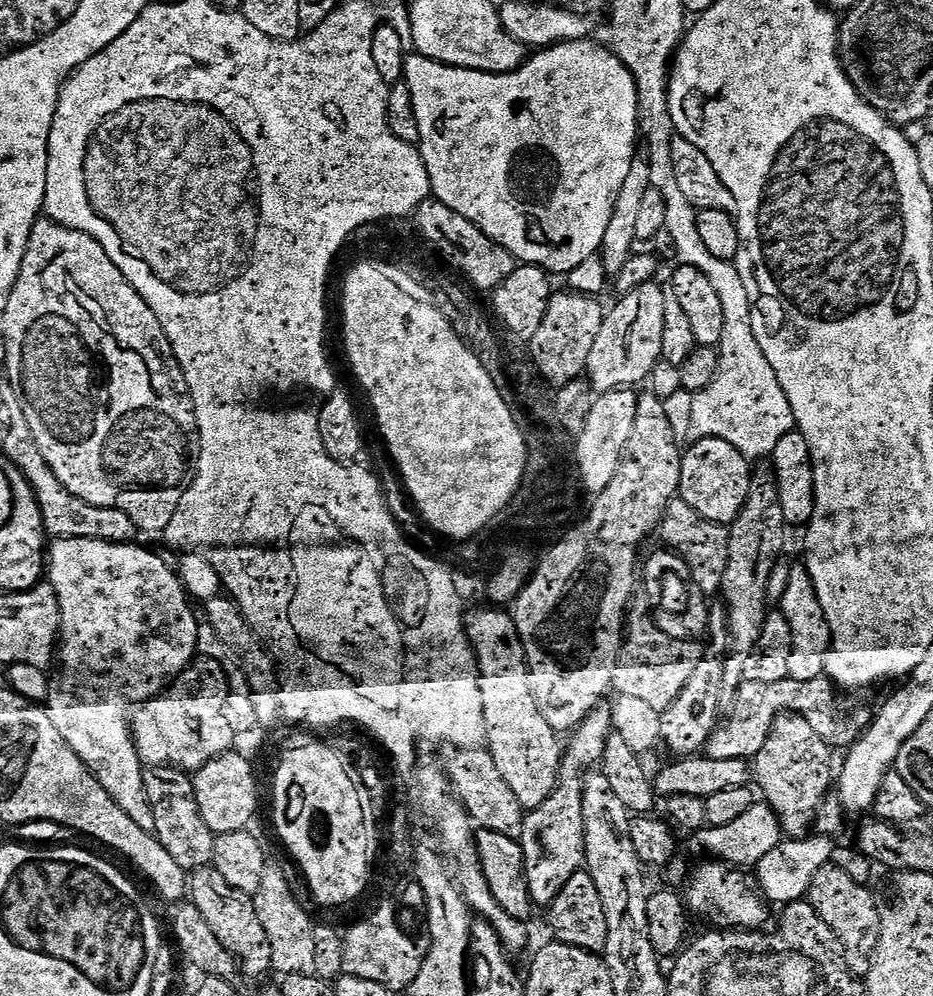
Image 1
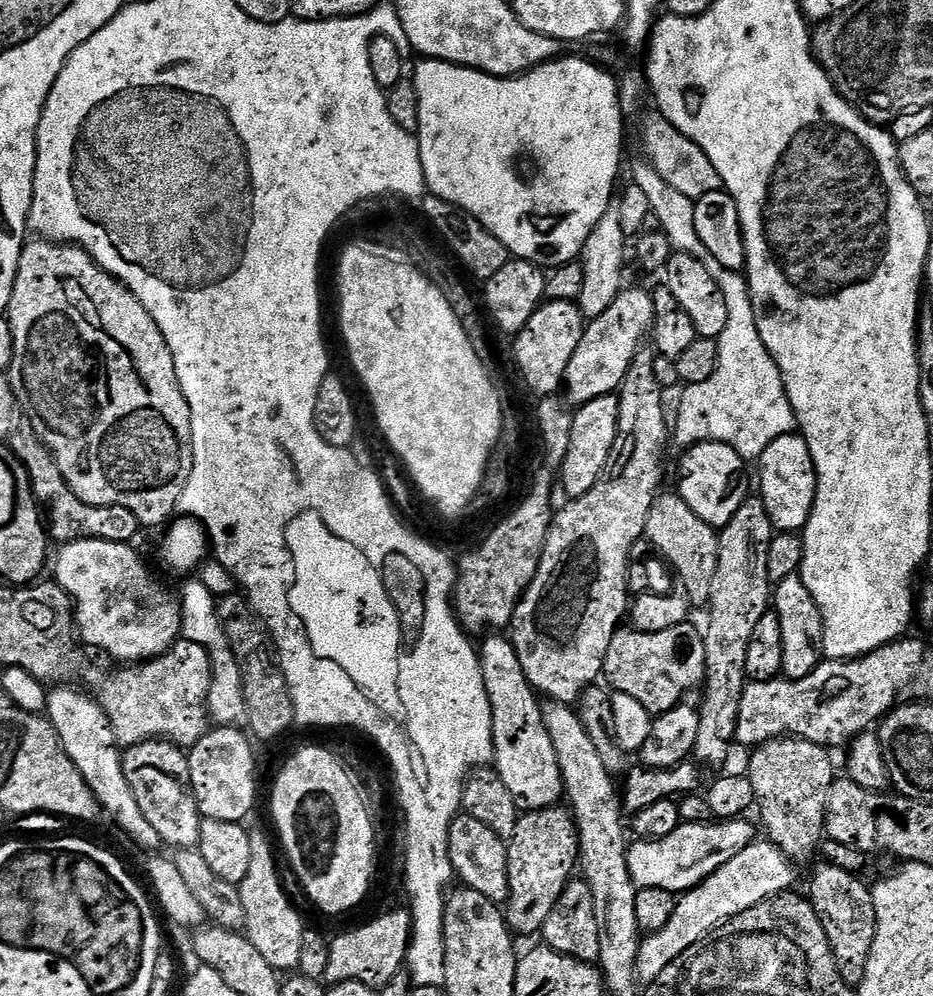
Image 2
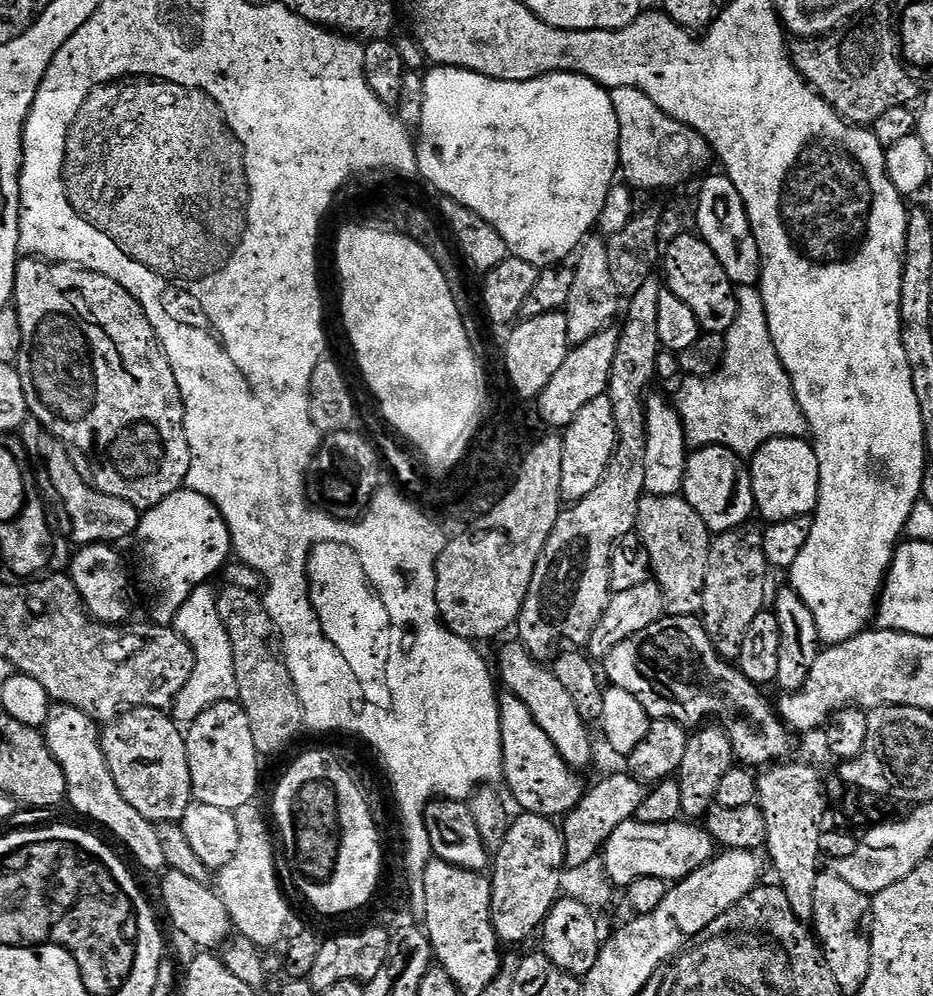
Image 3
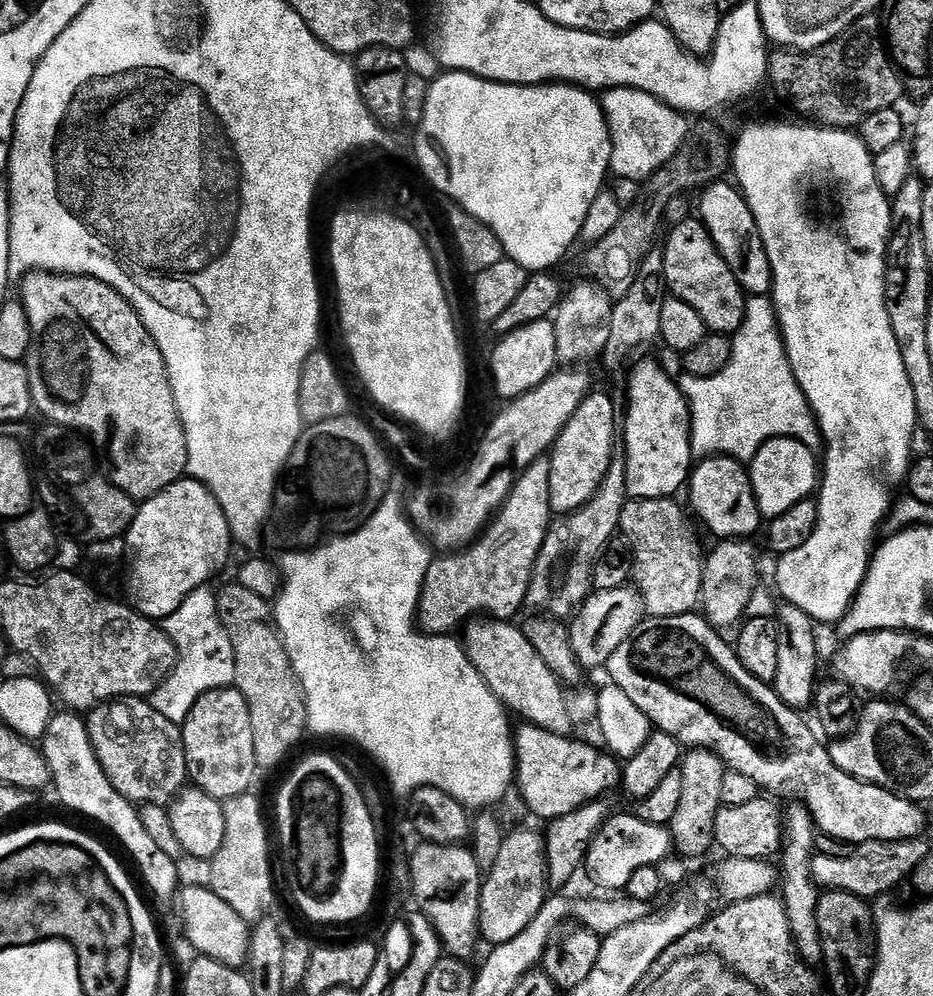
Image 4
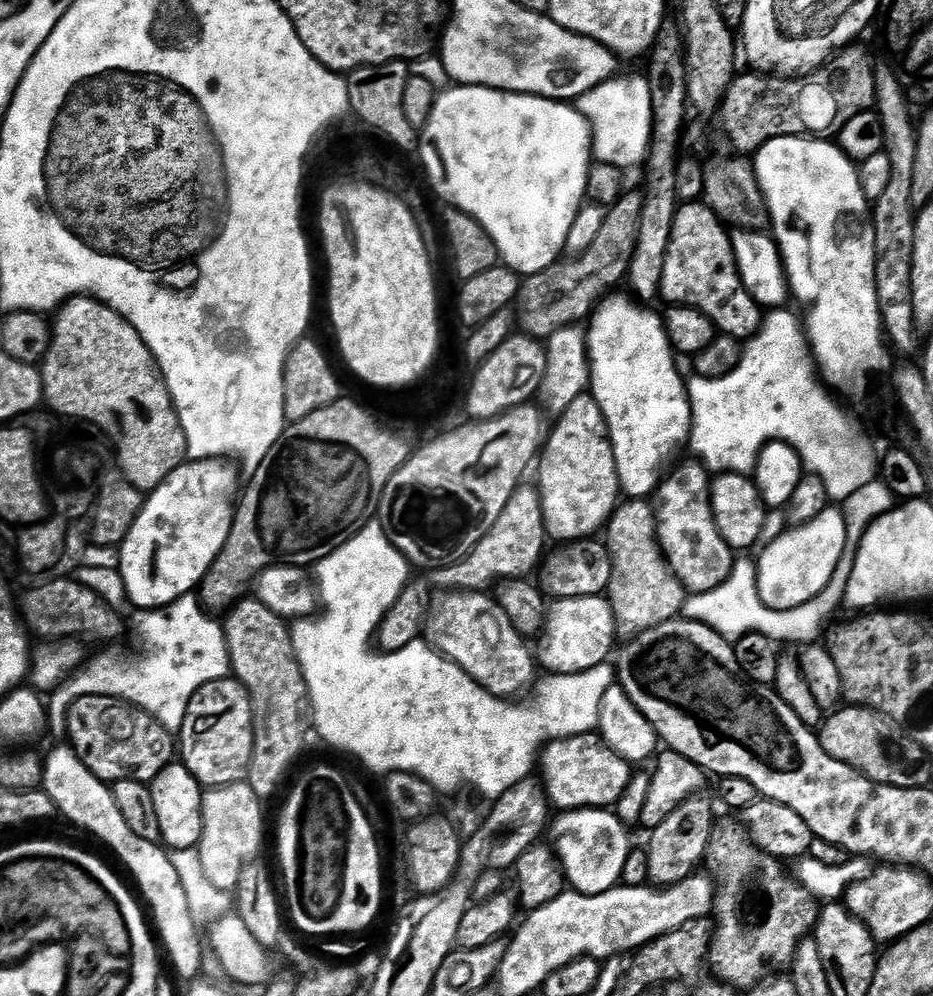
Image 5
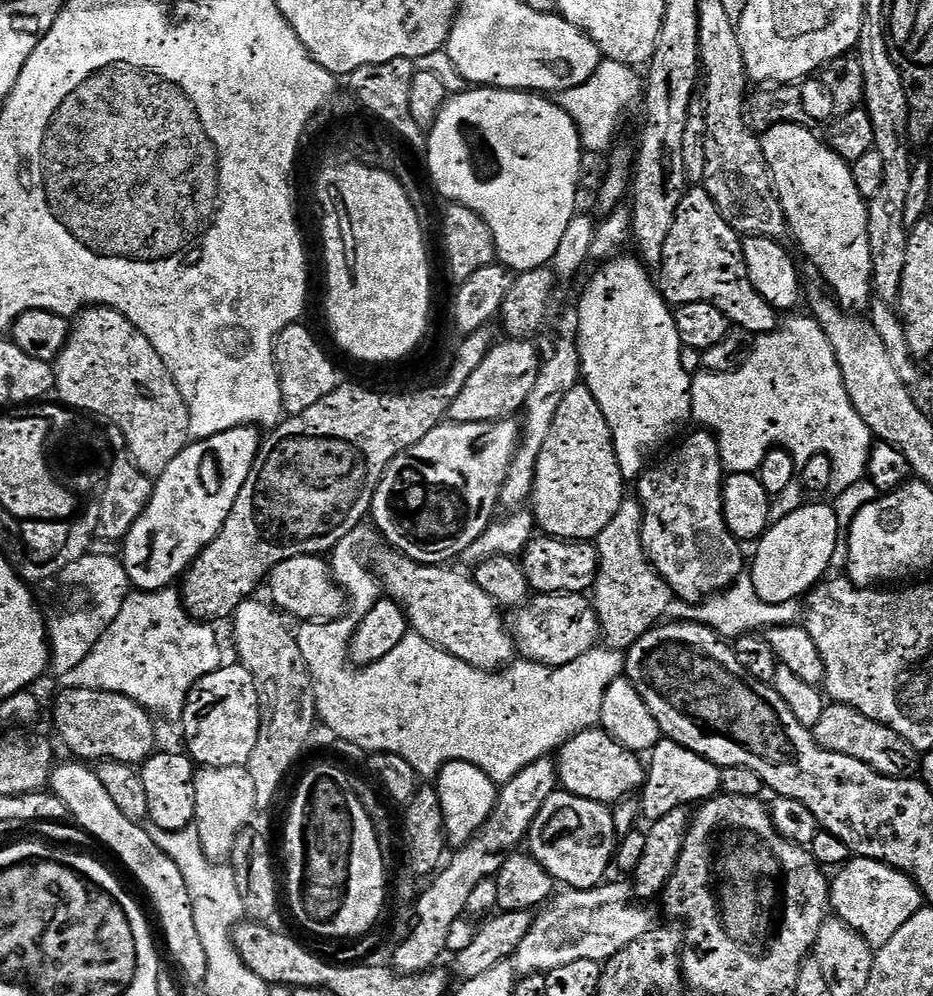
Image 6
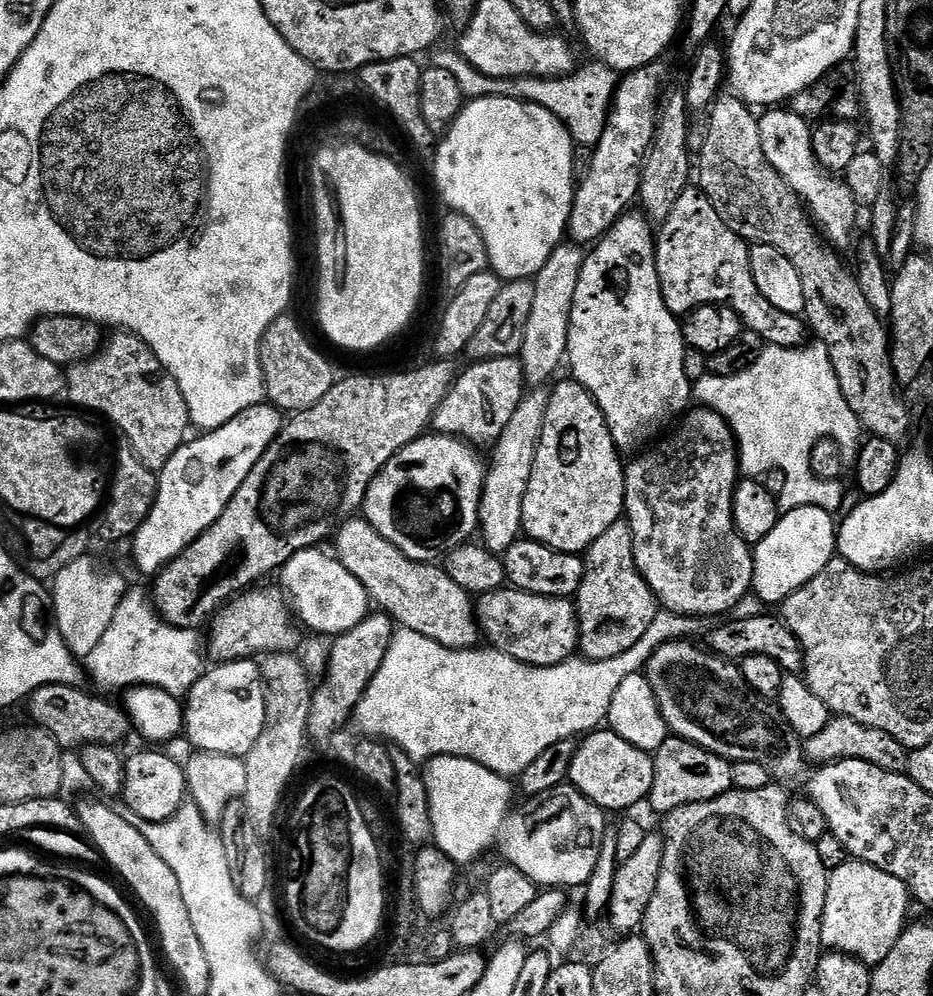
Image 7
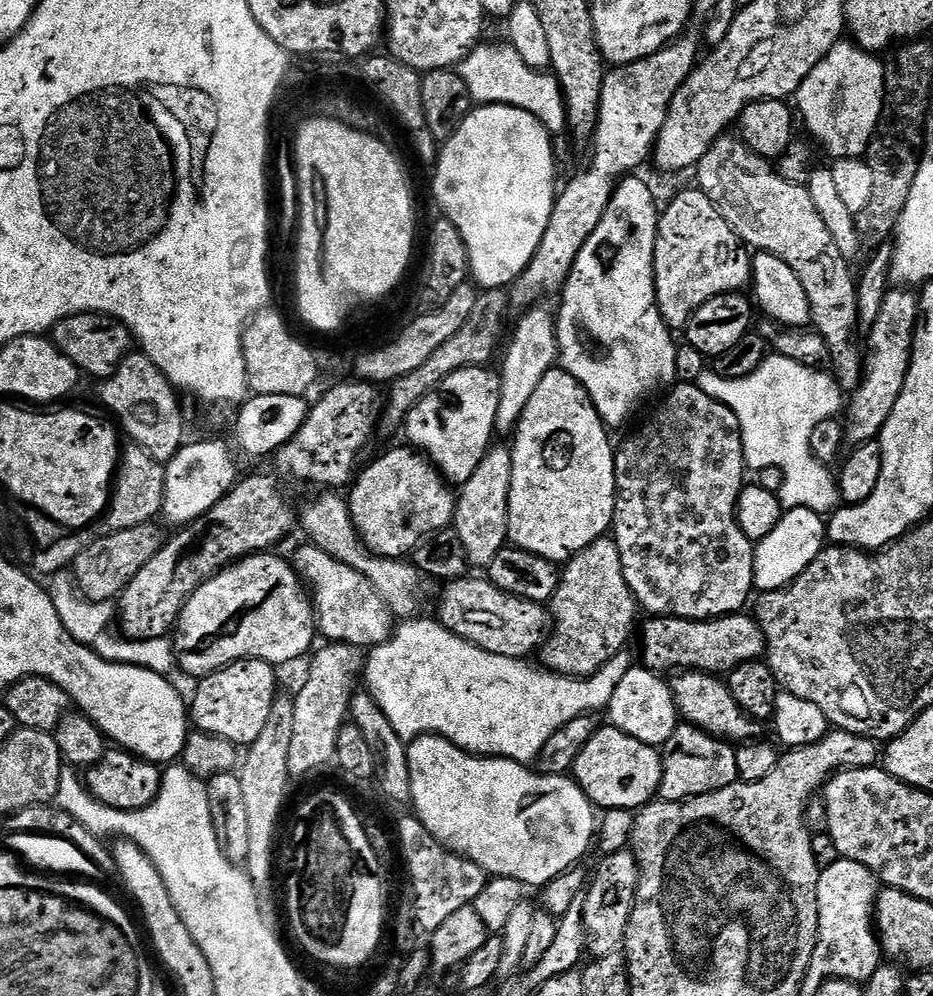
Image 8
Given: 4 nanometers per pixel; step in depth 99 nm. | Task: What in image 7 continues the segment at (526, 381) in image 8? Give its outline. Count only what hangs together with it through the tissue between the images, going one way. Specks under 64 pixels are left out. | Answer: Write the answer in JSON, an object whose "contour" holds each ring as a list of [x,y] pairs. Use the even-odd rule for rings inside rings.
{"contour":[[[562,242],[552,251],[552,256],[542,266],[542,270],[534,277],[532,289],[534,290],[534,300],[530,302],[530,312],[524,323],[524,329],[520,331],[518,359],[520,369],[523,372],[523,379],[532,386],[540,386],[547,376],[552,376],[556,372],[556,367],[562,364],[565,357],[568,343],[568,311],[572,306],[574,286],[576,285],[578,274],[584,265],[585,249],[575,242]]]}

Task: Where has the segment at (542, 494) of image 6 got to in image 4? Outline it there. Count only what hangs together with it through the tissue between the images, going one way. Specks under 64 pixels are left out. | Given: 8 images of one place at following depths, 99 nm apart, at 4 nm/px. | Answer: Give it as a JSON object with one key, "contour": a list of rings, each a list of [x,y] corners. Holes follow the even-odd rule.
{"contour":[[[589,391],[584,401],[578,406],[578,410],[566,422],[566,426],[560,431],[560,437],[550,449],[550,502],[552,511],[556,514],[571,514],[576,509],[592,499],[592,495],[600,489],[600,484],[608,472],[610,462],[614,459],[612,443],[618,440],[618,412],[616,416],[616,404],[604,392]]]}

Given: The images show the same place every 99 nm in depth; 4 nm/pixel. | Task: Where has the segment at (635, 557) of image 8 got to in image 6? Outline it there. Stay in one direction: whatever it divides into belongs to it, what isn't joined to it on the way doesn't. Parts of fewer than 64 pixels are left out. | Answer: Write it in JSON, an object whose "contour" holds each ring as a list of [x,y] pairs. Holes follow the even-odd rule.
{"contour":[[[696,430],[693,436],[686,437],[665,460],[655,464],[656,461],[645,468],[634,484],[637,492],[635,495],[644,512],[644,520],[640,524],[644,555],[677,601],[697,605],[729,589],[739,576],[746,572],[746,556],[744,560],[744,552],[740,549],[743,548],[741,541],[732,535],[724,517],[726,469],[720,461],[720,447],[711,432]]]}

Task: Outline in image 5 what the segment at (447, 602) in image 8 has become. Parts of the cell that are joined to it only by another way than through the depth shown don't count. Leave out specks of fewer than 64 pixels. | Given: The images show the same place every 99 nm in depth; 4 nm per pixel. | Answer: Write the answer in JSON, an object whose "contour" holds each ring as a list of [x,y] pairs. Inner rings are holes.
{"contour":[[[603,595],[557,599],[548,609],[548,627],[542,636],[544,649],[540,656],[538,652],[538,660],[552,674],[585,672],[605,663],[613,655],[612,643],[616,636],[618,629],[611,600]]]}

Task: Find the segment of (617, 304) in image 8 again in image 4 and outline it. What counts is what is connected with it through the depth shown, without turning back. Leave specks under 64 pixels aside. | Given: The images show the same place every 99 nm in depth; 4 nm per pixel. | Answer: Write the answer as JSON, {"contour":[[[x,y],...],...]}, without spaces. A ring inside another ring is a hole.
{"contour":[[[640,360],[632,368],[632,377],[628,380],[628,413],[622,416],[622,444],[628,451],[623,457],[626,470],[626,490],[634,500],[646,498],[672,498],[676,491],[683,489],[690,479],[694,467],[692,451],[692,413],[688,399],[680,391],[680,385],[675,379],[664,373],[660,364],[652,360]]]}

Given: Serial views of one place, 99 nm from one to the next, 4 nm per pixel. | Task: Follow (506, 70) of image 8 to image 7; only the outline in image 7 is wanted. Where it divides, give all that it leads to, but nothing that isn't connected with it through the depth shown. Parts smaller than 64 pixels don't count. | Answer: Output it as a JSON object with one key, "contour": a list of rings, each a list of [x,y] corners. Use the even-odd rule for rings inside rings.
{"contour":[[[459,51],[440,52],[434,60],[438,70],[446,70],[458,82],[465,97],[477,96],[505,96],[515,100],[523,100],[525,104],[542,106],[564,124],[568,133],[572,135],[577,145],[595,145],[600,131],[608,120],[608,109],[612,103],[612,95],[616,93],[618,73],[603,62],[591,62],[583,68],[577,67],[571,75],[566,76],[518,76],[515,78],[501,78],[487,76],[477,71],[465,56]]]}

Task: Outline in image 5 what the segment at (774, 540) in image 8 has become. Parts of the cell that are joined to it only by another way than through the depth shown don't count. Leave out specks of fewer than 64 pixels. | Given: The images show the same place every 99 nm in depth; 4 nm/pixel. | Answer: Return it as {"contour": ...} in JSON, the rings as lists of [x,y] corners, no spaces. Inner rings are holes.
{"contour":[[[836,506],[824,508],[809,524],[797,524],[785,530],[758,556],[757,588],[765,606],[786,611],[810,602],[830,582],[846,546],[846,536],[845,515]]]}

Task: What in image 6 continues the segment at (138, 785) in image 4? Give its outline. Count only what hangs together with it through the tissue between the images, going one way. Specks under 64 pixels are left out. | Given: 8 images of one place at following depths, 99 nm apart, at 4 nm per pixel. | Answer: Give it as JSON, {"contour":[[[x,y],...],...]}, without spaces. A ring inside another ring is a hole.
{"contour":[[[64,688],[56,696],[52,720],[56,723],[56,732],[60,735],[61,742],[76,755],[73,757],[84,762],[116,760],[119,764],[140,766],[158,748],[155,724],[157,721],[148,709],[113,692]]]}

